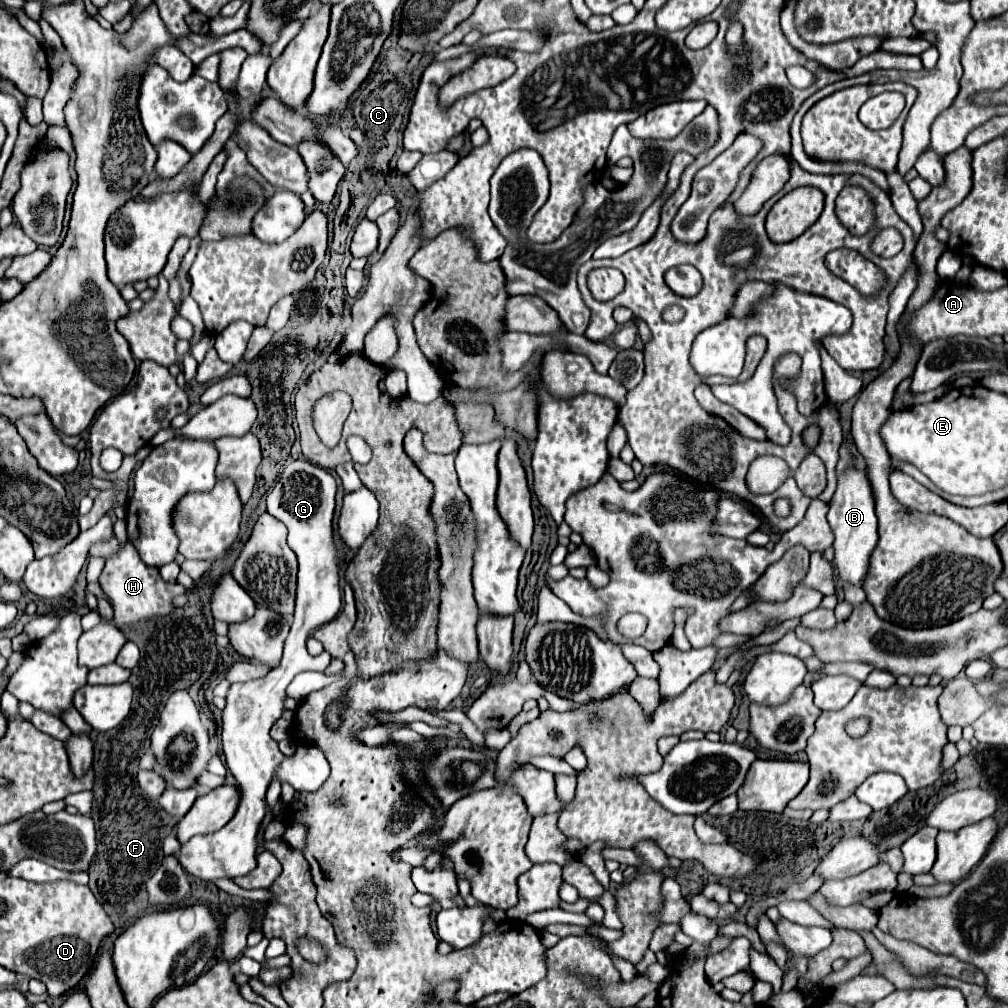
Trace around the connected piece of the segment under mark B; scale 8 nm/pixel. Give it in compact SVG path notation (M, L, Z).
M855 452L855 464L837 478L837 490L829 502L827 520L835 534L835 544L833 544L835 546L835 566L837 566L841 580L861 586L865 572L867 572L869 556L877 544L877 516L875 516L873 488L867 478L865 462L859 452Z

